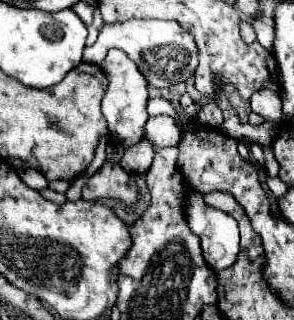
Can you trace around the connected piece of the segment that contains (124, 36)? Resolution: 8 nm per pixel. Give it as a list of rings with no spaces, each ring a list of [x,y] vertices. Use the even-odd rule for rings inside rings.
[[[126,20],[104,24],[96,44],[84,48],[84,62],[100,66],[102,54],[106,54],[108,48],[124,50],[154,88],[168,88],[178,82],[186,82],[190,76],[194,76],[194,68],[198,68],[198,46],[194,46],[194,38],[190,38],[190,34],[186,34],[178,22],[170,20]]]

